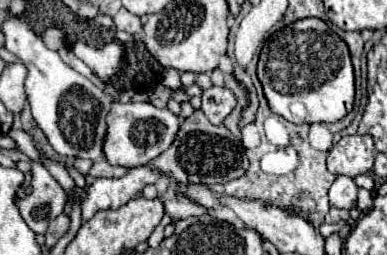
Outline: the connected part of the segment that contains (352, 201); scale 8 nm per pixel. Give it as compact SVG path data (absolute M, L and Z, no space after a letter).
M337 177L329 189L329 201L337 209L357 207L357 185L351 177Z

